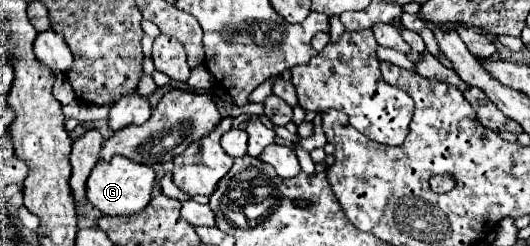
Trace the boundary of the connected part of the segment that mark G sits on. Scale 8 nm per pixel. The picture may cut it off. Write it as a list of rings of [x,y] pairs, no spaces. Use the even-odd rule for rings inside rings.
[[[115,155],[111,161],[97,161],[97,165],[93,167],[87,179],[87,199],[103,215],[133,215],[135,211],[143,211],[143,207],[147,207],[147,203],[151,201],[153,185],[155,171],[151,167]]]

